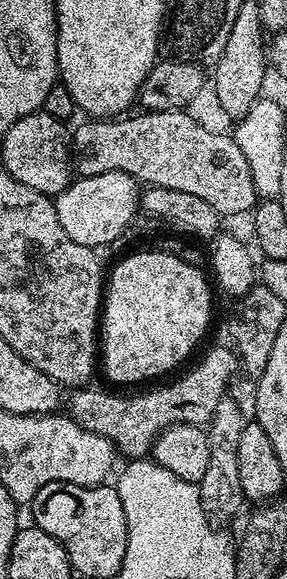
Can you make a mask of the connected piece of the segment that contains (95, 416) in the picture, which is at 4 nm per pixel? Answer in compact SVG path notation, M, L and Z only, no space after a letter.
M219 345L216 349L211 349L188 373L180 372L176 381L171 381L168 385L163 385L160 389L151 389L148 393L135 393L132 397L122 397L119 393L106 393L103 389L91 389L92 387L79 387L74 390L71 398L66 398L65 409L69 416L74 419L82 429L93 431L105 439L109 439L112 445L120 454L124 453L127 459L143 459L150 454L151 446L165 431L174 425L198 425L206 426L210 422L211 416L217 411L217 403L221 403L228 396L227 384L231 381L231 376L237 373L237 354L234 348Z

